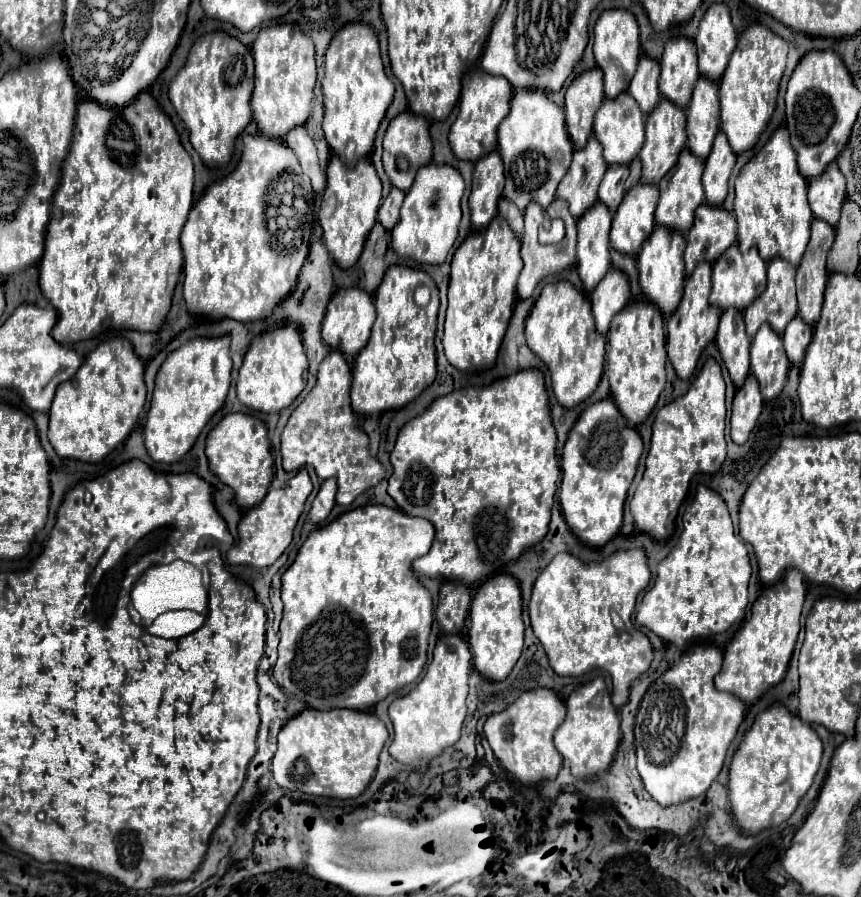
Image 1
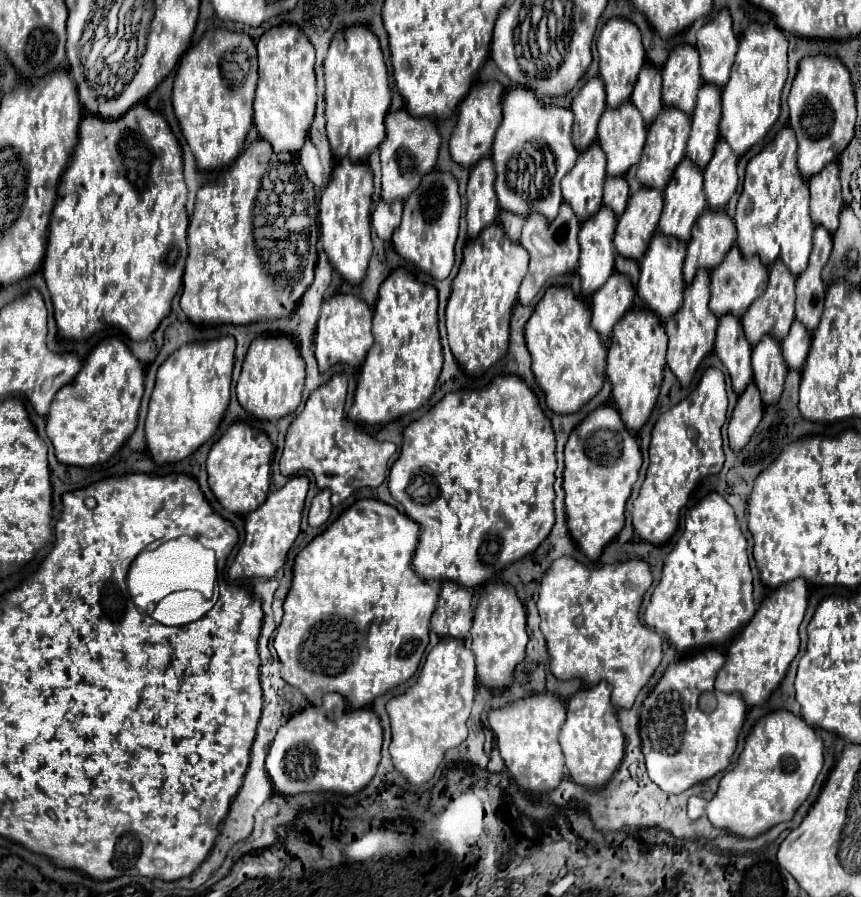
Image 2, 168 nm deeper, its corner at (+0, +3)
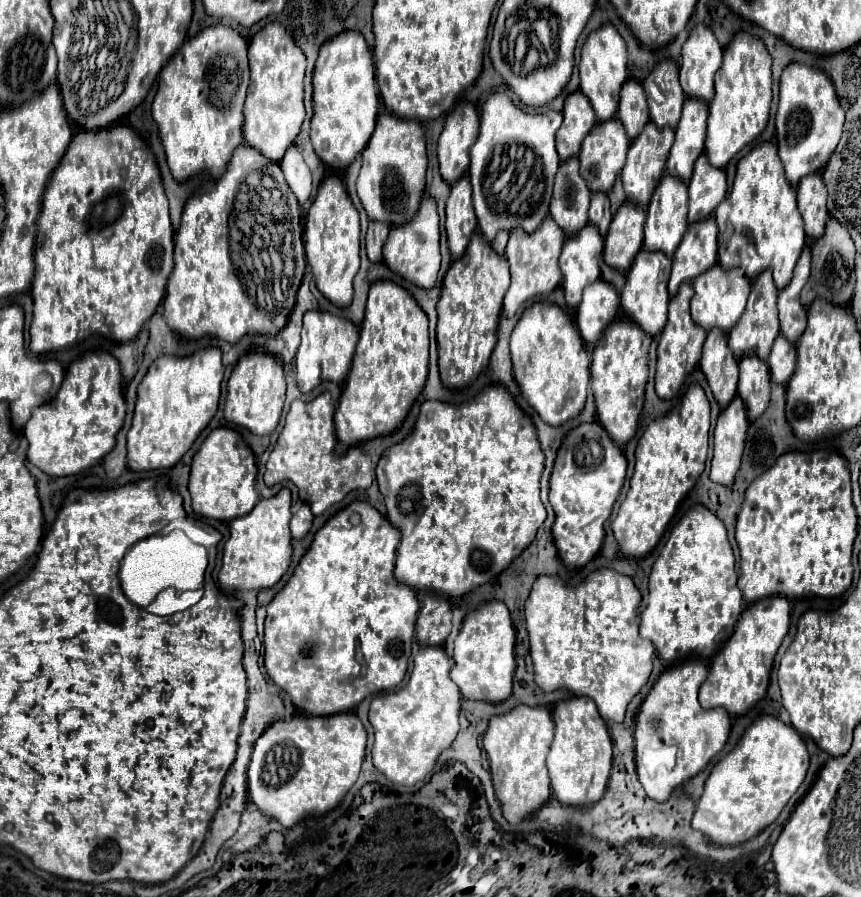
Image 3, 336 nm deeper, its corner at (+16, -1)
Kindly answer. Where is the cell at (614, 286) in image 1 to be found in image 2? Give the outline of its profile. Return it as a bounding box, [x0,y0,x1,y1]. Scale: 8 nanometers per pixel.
[592,273,634,337]

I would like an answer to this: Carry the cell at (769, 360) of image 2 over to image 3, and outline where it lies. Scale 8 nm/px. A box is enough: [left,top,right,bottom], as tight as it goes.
[738,355,770,421]

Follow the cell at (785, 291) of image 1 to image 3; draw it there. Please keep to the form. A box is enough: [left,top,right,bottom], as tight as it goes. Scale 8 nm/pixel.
[728,269,780,361]

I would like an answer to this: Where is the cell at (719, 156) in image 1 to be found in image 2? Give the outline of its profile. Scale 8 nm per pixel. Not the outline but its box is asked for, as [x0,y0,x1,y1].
[704,139,738,209]

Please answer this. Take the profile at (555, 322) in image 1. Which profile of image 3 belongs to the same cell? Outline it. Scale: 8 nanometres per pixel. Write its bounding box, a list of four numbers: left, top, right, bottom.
[512,303,590,427]

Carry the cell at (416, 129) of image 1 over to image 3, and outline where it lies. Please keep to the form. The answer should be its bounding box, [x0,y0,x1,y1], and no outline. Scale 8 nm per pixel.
[356,115,426,227]

